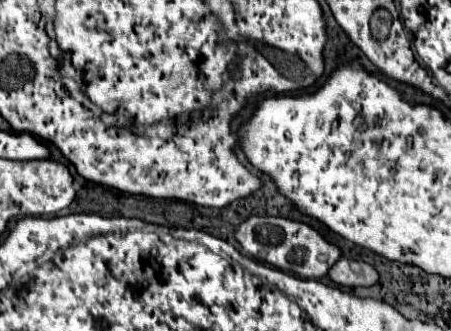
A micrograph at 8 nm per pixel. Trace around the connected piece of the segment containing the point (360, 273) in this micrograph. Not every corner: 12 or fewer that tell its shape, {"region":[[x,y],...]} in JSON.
{"region":[[338,259],[328,277],[338,285],[370,287],[380,275],[364,261]]}

